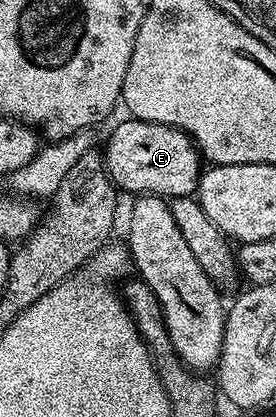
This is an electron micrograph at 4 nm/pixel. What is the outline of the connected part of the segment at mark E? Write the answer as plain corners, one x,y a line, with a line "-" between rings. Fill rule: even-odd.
126,120
108,135
107,146
101,149
103,168
116,190
164,199
192,196
199,187
201,154
189,134
171,125

